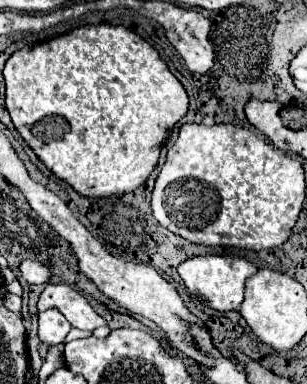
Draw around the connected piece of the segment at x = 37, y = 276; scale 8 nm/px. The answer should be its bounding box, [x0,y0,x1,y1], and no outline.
[19,260,51,284]

